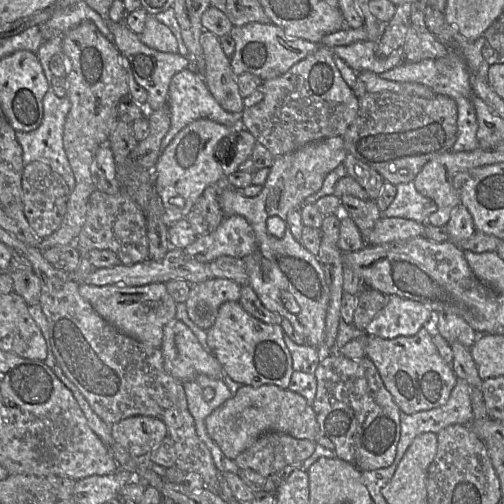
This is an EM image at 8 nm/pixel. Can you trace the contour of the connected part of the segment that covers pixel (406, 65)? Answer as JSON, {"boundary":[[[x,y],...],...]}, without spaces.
{"boundary":[[[453,29],[453,42],[459,52],[450,51],[446,57],[435,60],[425,59],[419,62],[403,62],[393,69],[379,74],[381,78],[390,81],[423,84],[431,88],[436,95],[449,96],[456,102],[458,111],[458,137],[451,149],[452,152],[471,152],[479,148],[477,139],[478,121],[472,103],[474,92],[471,85],[471,78],[476,76],[487,81],[490,65],[481,54],[482,47],[486,41],[484,36],[474,41],[469,41],[456,29]]]}

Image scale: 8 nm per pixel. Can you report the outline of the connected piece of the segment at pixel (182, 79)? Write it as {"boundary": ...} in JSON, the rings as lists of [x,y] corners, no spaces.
{"boundary":[[[193,67],[178,70],[170,83],[168,106],[171,112],[170,128],[161,143],[161,153],[173,138],[191,122],[198,119],[210,119],[226,126],[242,124],[242,113],[232,113],[224,110],[209,91],[204,79]]]}

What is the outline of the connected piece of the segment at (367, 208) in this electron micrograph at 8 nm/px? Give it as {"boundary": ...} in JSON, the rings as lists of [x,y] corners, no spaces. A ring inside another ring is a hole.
{"boundary":[[[343,195],[340,197],[340,201],[342,211],[355,222],[367,245],[369,233],[382,216],[382,212],[379,210],[376,202],[371,199],[361,200],[351,195]]]}

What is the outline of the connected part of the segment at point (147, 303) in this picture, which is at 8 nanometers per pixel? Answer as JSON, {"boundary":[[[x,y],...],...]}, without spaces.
{"boundary":[[[80,283],[78,290],[99,315],[120,332],[154,348],[161,347],[163,328],[176,316],[176,302],[168,294],[165,283],[143,286]]]}

